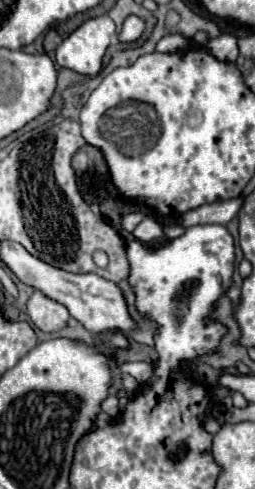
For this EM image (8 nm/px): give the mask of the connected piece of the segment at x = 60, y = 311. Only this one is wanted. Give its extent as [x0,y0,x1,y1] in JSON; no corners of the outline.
[27,290,69,332]

